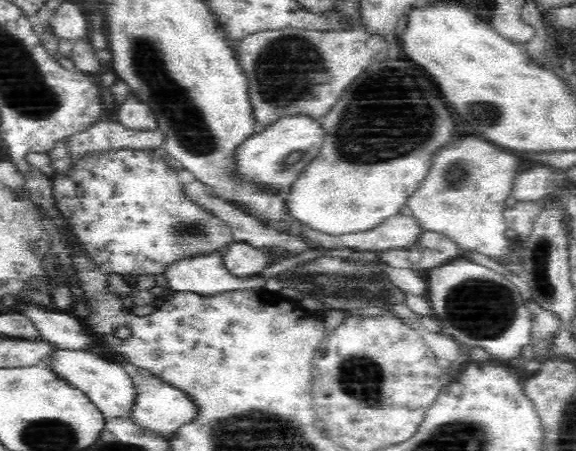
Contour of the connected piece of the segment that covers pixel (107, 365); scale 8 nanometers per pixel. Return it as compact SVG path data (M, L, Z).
M58 350L56 356L50 358L48 365L60 375L66 377L66 380L74 386L84 391L107 420L127 419L135 411L136 400L139 398L138 391L131 376L128 376L128 373L120 364L102 360L91 352Z

